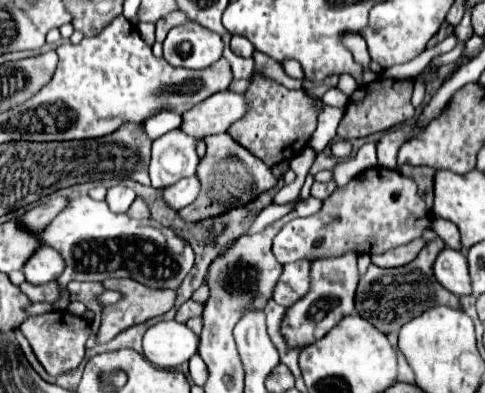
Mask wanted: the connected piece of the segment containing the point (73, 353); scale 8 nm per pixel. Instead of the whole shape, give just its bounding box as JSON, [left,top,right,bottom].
[21,311,91,377]

